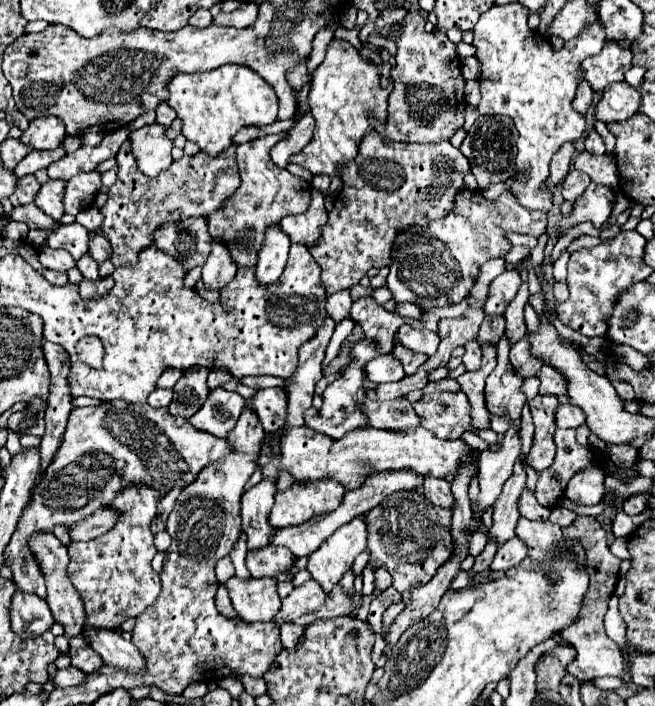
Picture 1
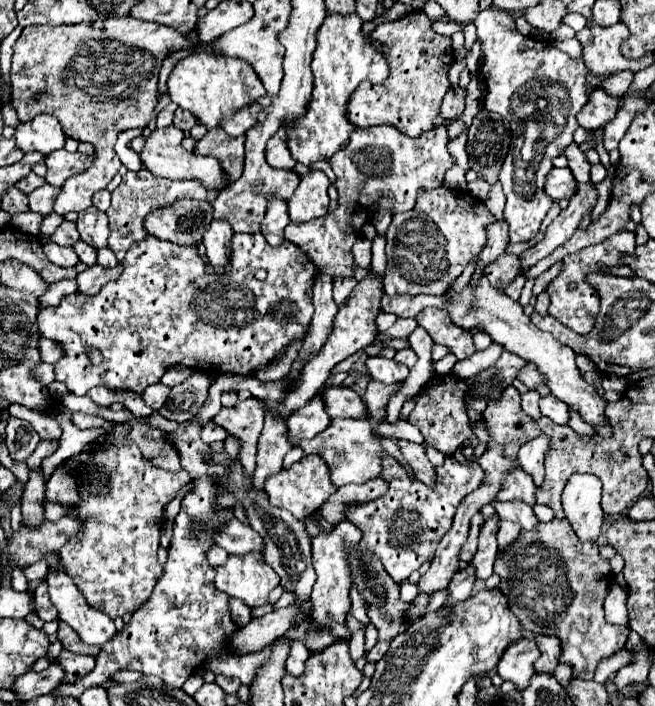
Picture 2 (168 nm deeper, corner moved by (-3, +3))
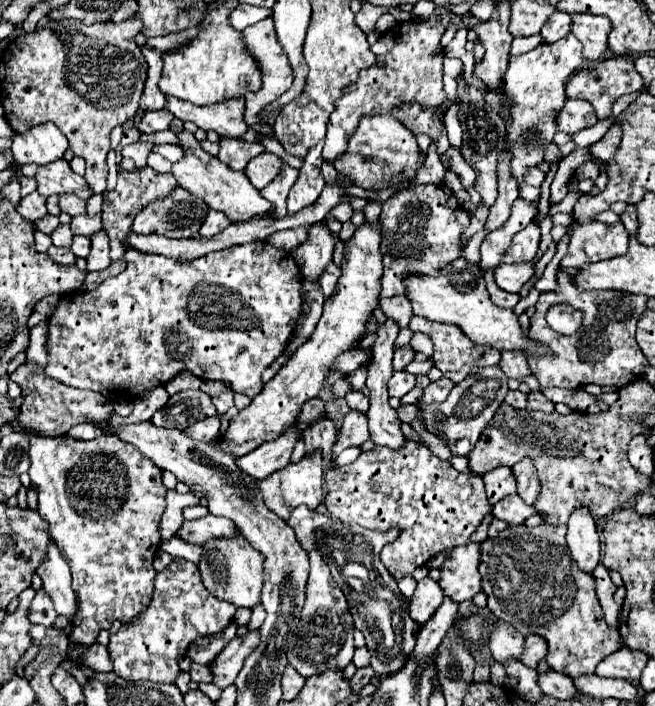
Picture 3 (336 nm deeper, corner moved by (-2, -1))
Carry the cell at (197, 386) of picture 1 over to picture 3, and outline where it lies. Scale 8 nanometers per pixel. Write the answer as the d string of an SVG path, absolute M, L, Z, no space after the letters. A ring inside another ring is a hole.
M186 390L176 396L172 396L164 408L160 408L154 416L152 422L156 426L170 428L170 420L178 428L192 426L198 420L204 420L208 416L216 416L216 408L210 400L208 394L202 390ZM194 394L194 396L192 396Z

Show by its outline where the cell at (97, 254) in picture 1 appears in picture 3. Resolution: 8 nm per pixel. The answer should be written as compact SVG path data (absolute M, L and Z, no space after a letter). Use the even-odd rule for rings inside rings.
M82 214L82 216L74 216L72 218L72 234L82 234L86 238L90 238L92 234L100 232L102 228L102 218L100 216L88 216L88 214Z

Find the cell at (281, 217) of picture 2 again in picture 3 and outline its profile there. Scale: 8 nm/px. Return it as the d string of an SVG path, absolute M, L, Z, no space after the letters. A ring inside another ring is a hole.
M284 166L282 172L276 176L276 180L272 180L264 190L260 190L260 194L274 204L274 210L270 210L266 214L266 218L284 218L284 214L288 214L286 210L286 196L292 188L292 184L298 178L298 170L292 166Z

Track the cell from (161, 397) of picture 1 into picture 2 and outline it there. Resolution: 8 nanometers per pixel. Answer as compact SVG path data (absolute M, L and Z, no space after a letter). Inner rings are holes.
M159 382L159 384L153 384L153 386L145 388L145 392L143 392L141 396L143 396L143 402L145 402L151 410L159 410L161 404L167 400L169 392L171 392L171 388Z

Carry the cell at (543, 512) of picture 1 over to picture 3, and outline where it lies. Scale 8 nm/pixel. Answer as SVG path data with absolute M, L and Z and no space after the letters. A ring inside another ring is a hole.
M500 466L488 474L482 476L484 484L486 484L486 494L488 494L488 502L494 506L496 502L500 502L502 498L506 498L508 494L516 494L518 486L516 486L516 478L512 474L512 470L508 466Z

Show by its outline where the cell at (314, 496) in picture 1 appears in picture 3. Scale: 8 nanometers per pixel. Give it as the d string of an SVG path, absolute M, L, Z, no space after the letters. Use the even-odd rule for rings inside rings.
M318 452L304 456L300 462L296 464L288 464L282 470L276 470L274 474L270 474L268 478L258 482L258 488L264 496L264 504L278 516L282 518L290 518L292 510L300 504L306 504L310 510L316 510L320 506L320 502L324 500L324 470L322 470L322 456Z

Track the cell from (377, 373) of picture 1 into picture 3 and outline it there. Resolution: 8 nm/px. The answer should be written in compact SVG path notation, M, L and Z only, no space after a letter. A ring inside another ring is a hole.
M394 372L392 378L388 380L388 394L402 398L406 392L410 392L414 388L416 376L410 372Z

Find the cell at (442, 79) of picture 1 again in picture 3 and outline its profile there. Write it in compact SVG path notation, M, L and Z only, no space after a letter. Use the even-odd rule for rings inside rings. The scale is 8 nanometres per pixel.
M436 18L408 20L390 28L378 38L378 42L370 46L370 50L376 54L376 62L368 70L362 70L360 78L344 90L344 96L336 102L336 110L328 122L322 152L328 162L334 162L334 158L346 151L352 130L356 130L364 114L392 114L392 110L406 102L418 102L434 108L446 100L446 92L442 88L444 48L440 44L444 30L444 24Z

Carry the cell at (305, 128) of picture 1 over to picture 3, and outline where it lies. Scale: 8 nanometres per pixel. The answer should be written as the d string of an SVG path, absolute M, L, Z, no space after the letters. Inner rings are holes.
M266 152L266 154L260 154L260 156L252 158L244 172L246 172L248 180L258 190L262 190L266 184L270 184L276 178L276 174L280 172L280 166L284 166L284 164L286 162L280 156L276 156L272 152Z

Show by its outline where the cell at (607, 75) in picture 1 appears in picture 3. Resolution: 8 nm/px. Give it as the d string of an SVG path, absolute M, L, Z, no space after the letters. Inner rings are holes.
M572 14L572 34L584 44L584 58L588 62L602 62L608 58L608 34L612 24L604 16Z

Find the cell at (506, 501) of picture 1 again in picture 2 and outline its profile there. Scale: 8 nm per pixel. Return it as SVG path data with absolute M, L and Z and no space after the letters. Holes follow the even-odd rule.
M493 516L489 522L485 522L481 526L479 546L477 546L475 556L469 562L469 566L475 568L475 574L477 574L475 578L477 580L487 580L493 574L493 562L497 558L497 538L495 538L495 532L497 532L497 518Z

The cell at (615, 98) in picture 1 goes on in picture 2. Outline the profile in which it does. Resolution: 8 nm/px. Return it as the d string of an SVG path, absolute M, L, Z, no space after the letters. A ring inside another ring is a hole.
M593 90L589 94L587 104L581 108L581 114L577 114L577 122L585 130L597 130L599 126L605 126L617 116L617 100L607 98L603 90Z

